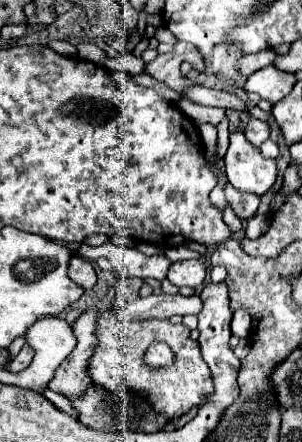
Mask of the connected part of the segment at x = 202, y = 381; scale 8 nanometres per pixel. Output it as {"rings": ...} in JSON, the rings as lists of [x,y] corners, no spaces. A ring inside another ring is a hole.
{"rings":[[[105,309],[99,315],[97,323],[99,323],[99,347],[95,349],[95,355],[91,357],[89,363],[93,383],[103,385],[113,393],[119,393],[121,385],[125,385],[127,389],[147,397],[157,411],[167,413],[167,417],[173,421],[185,415],[193,405],[201,407],[207,395],[213,391],[211,371],[201,357],[199,343],[189,339],[189,329],[183,323],[173,325],[169,319],[143,319],[123,323],[115,319],[115,311],[111,309]],[[151,341],[163,341],[175,351],[177,359],[169,369],[151,371],[143,363],[143,353]]]}

